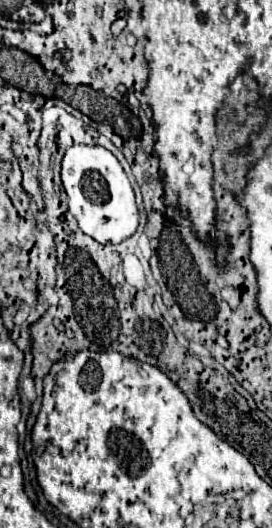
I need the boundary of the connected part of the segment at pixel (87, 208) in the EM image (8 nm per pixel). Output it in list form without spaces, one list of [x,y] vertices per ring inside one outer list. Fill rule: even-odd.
[[[86,144],[70,146],[62,158],[62,184],[68,194],[68,210],[78,220],[78,228],[84,234],[92,236],[96,242],[118,244],[136,232],[140,216],[138,216],[136,200],[134,200],[134,190],[130,186],[130,180],[124,172],[122,164],[118,162],[118,158],[104,146],[86,146]]]

